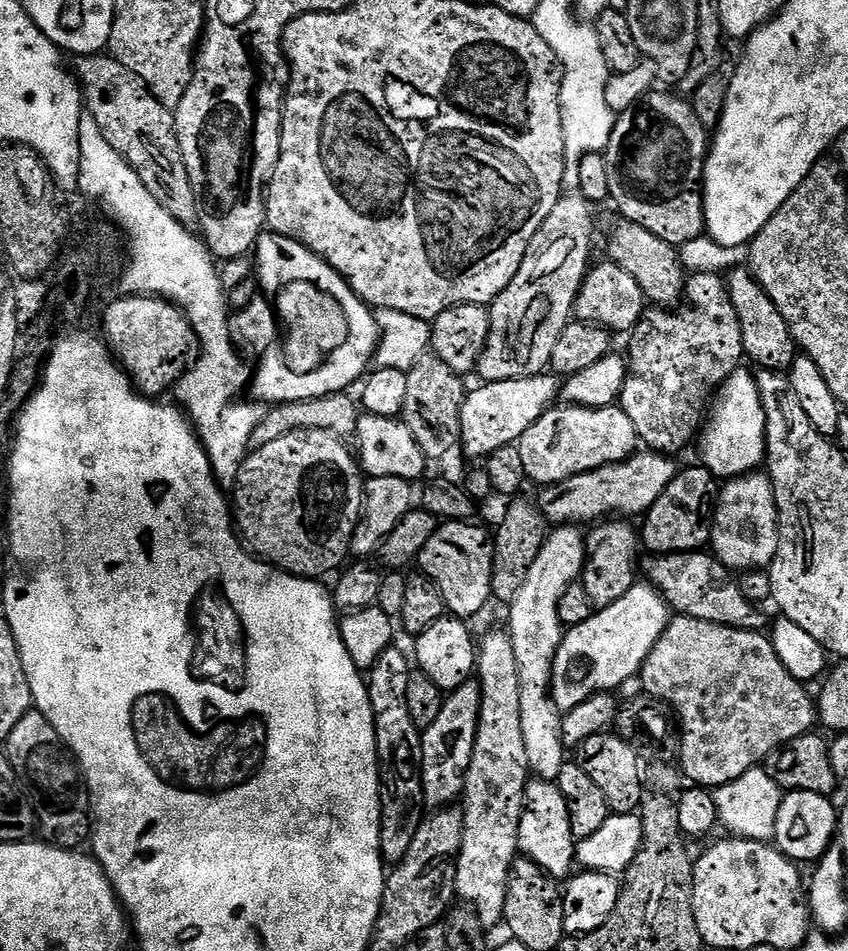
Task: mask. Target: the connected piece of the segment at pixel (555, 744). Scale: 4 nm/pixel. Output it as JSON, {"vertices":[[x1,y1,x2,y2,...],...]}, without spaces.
{"vertices":[[560,526,545,539,522,590,510,602,506,631,512,638,514,658,518,658,518,682,520,683,520,709,522,710,522,732,526,738,528,767,533,777,559,781,562,766,566,763,564,743,564,717,552,700,552,663,565,627,560,623,559,606,562,594,581,579,586,559,586,536,576,526]]}

